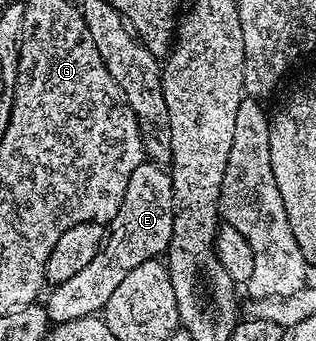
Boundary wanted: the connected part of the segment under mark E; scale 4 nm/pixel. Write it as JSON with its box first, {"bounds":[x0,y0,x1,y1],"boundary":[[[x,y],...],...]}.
{"bounds":[47,161,173,321],"boundary":[[[148,161],[139,165],[135,173],[131,173],[131,181],[127,181],[127,193],[123,193],[123,201],[115,213],[115,217],[107,224],[107,234],[104,243],[101,244],[101,251],[91,261],[91,265],[85,266],[80,273],[75,273],[68,281],[56,284],[49,295],[47,308],[50,320],[61,321],[70,314],[69,306],[77,299],[77,311],[86,315],[97,315],[104,312],[107,300],[111,293],[123,282],[123,277],[131,273],[131,269],[141,265],[148,259],[156,259],[164,256],[169,249],[171,241],[171,229],[173,228],[173,177],[172,174],[160,163]]]}

